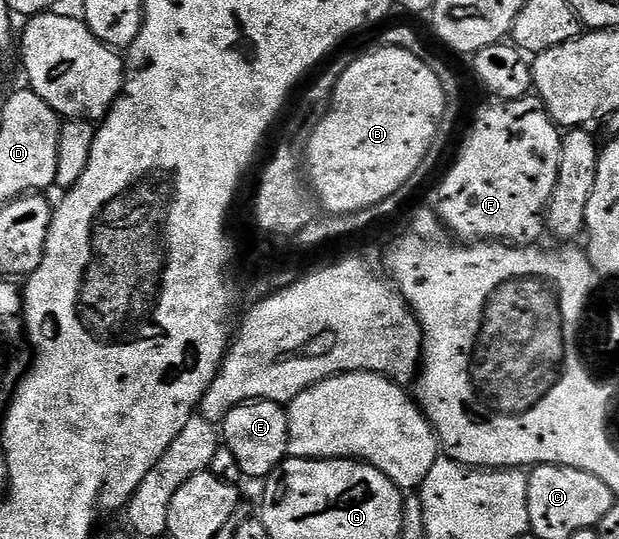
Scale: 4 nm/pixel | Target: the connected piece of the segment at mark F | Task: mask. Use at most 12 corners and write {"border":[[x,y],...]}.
{"border":[[491,102],[438,187],[462,241],[534,245],[563,132]]}

